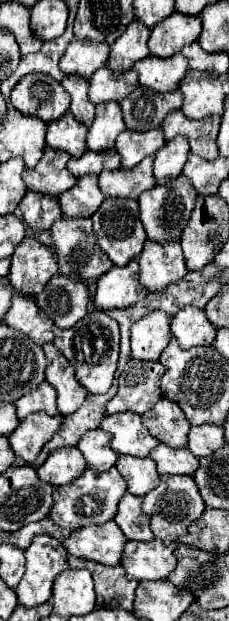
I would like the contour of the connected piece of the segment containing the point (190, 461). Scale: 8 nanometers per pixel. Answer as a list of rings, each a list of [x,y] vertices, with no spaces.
[[[160,443],[150,457],[158,463],[158,473],[160,475],[172,475],[172,473],[182,473],[182,475],[194,475],[198,469],[198,459],[186,449],[172,449],[164,443]]]

